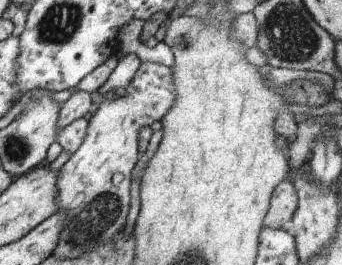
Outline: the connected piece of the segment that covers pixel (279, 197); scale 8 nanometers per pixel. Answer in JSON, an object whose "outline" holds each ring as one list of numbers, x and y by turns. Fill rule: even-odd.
{"outline":[[290,178,284,179,276,185,272,193,268,213,264,217,263,227,282,229,290,223,298,207,298,195]]}

